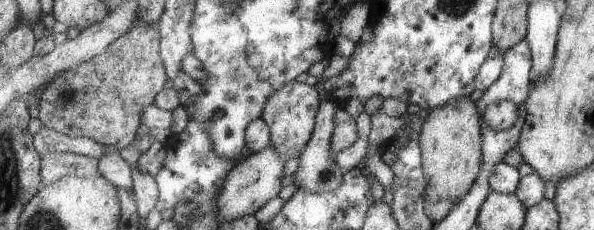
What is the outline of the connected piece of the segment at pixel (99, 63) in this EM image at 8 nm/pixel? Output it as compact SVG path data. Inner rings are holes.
M136 24L106 53L59 74L40 94L39 118L44 126L69 137L86 137L117 149L132 145L144 109L155 104L169 79L160 49L159 29Z

